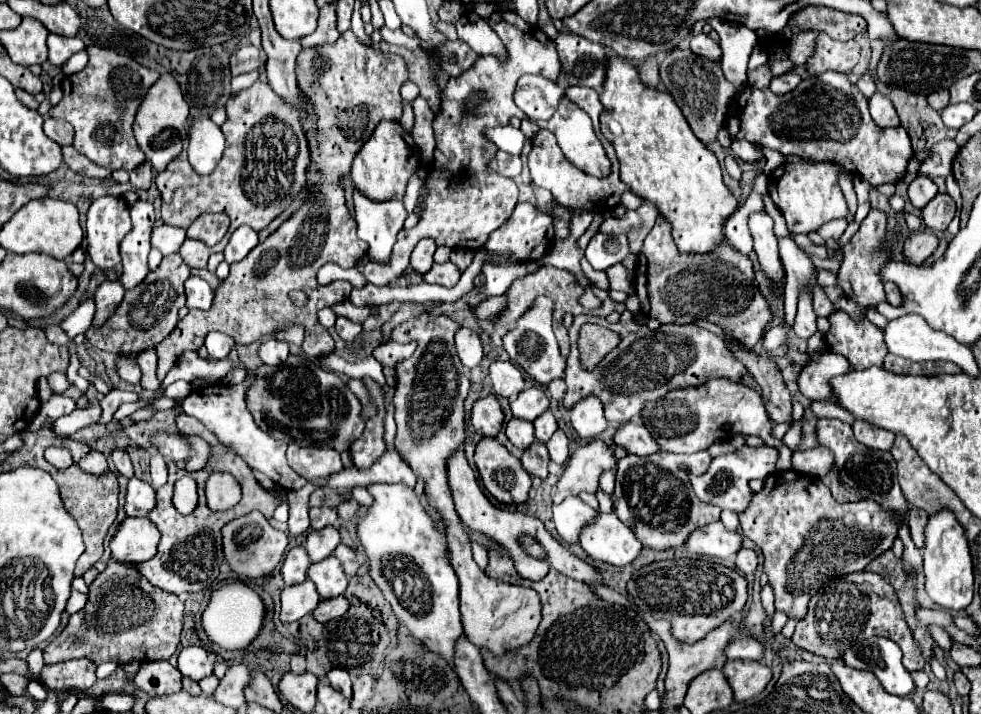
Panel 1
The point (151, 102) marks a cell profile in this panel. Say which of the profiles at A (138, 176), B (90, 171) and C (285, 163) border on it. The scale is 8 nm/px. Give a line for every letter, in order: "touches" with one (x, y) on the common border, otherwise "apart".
A: touches (150, 163)
B: apart
C: touches (170, 162)

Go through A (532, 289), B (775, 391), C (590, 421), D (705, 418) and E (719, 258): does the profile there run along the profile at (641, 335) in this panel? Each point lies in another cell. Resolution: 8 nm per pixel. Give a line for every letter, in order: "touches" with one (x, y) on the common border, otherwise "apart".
A: touches (569, 343)
B: touches (737, 357)
C: touches (600, 402)
D: touches (688, 387)
E: touches (677, 324)

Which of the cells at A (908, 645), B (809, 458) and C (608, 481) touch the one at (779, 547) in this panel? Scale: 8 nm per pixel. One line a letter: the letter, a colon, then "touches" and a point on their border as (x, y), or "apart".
A: touches (823, 584)
B: touches (806, 474)
C: apart

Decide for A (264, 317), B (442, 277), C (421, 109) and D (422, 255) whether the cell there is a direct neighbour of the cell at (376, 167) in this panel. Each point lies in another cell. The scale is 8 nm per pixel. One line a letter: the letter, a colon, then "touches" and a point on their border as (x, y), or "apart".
A: touches (367, 140)
B: apart
C: touches (417, 148)
D: apart

